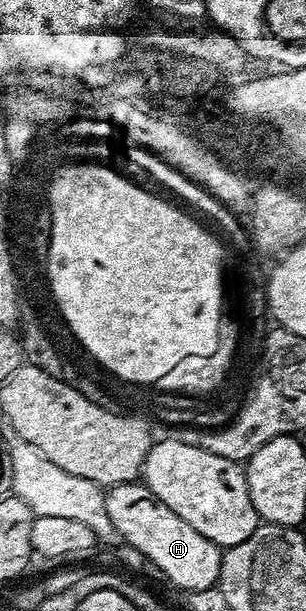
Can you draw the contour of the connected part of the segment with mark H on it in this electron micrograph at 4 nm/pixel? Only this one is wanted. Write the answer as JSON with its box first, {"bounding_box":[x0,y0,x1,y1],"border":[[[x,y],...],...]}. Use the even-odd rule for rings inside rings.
{"bounding_box":[105,482,222,592],"border":[[[122,482],[120,486],[108,487],[105,494],[105,503],[107,504],[107,516],[111,516],[111,524],[115,524],[118,535],[126,543],[134,546],[144,558],[153,561],[160,570],[160,573],[166,578],[169,577],[182,592],[192,590],[211,589],[217,586],[217,577],[221,575],[221,555],[222,547],[213,542],[209,542],[187,520],[175,516],[167,504],[163,504],[151,493],[143,484],[137,482]]]}

